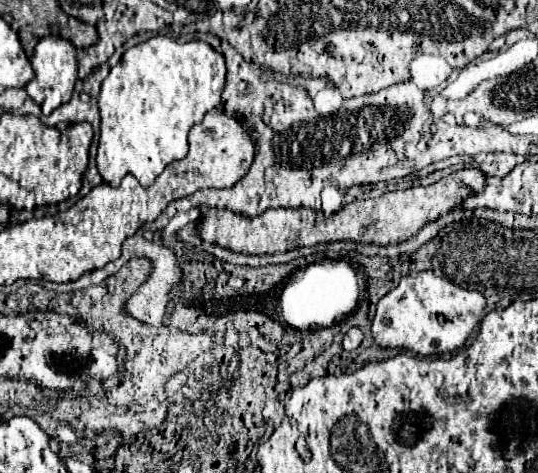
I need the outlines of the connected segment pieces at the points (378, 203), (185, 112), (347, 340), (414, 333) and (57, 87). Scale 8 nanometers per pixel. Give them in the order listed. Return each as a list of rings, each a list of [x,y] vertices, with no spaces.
[[[461,169],[427,187],[411,187],[405,191],[385,193],[377,199],[353,201],[333,215],[299,207],[299,209],[267,209],[257,217],[243,217],[223,209],[201,207],[201,219],[197,227],[203,241],[243,255],[265,255],[265,253],[271,255],[333,241],[395,245],[415,237],[423,225],[459,207],[467,195],[479,193],[483,187],[485,187],[485,175],[479,169]]]
[[[157,35],[127,49],[103,79],[97,97],[101,135],[95,161],[103,183],[117,187],[131,173],[149,187],[171,161],[187,155],[189,129],[219,105],[223,85],[225,59],[203,41],[177,43]]]
[[[357,327],[349,329],[349,331],[343,335],[343,349],[345,349],[345,351],[353,351],[353,349],[357,349],[359,343],[361,343],[361,339],[363,339],[361,329],[357,329]]]
[[[433,271],[407,275],[379,303],[371,333],[381,347],[403,347],[415,355],[443,355],[463,347],[485,309],[485,297],[479,291],[461,289]]]
[[[53,35],[49,39],[41,39],[35,47],[33,57],[31,57],[31,65],[35,69],[35,77],[25,85],[25,91],[41,107],[43,115],[49,115],[57,107],[65,105],[73,95],[73,87],[77,81],[75,47],[67,39],[53,37]]]

